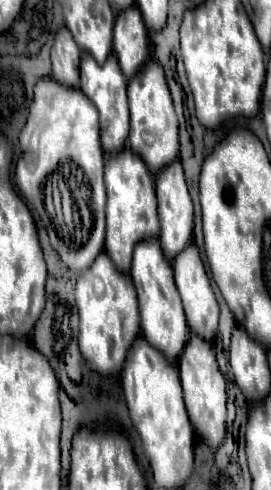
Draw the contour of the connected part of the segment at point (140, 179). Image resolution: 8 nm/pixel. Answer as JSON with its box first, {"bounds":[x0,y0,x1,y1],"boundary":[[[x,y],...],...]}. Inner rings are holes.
{"bounds":[105,150,159,274],"boundary":[[[131,150],[109,154],[109,160],[105,160],[105,188],[107,188],[105,254],[123,274],[127,274],[131,268],[133,246],[141,240],[157,238],[159,216],[157,216],[157,200],[155,200],[153,184],[155,184],[153,174],[147,170],[145,162]]]}

